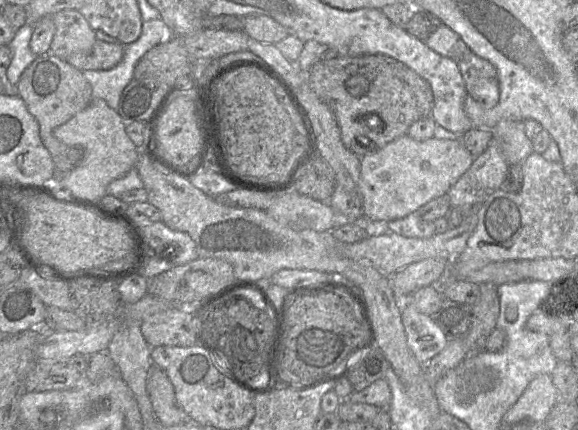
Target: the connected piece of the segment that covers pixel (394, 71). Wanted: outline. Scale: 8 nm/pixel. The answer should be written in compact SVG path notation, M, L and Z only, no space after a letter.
M380 54L318 61L307 72L307 83L333 111L343 144L360 158L407 134L414 122L431 116L434 107L433 92L425 79Z

